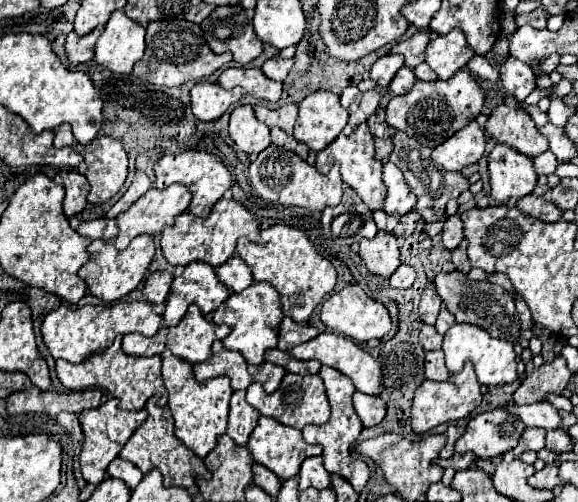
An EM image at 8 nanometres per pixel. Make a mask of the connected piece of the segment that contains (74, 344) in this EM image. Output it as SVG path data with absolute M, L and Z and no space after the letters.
M115 302L111 306L91 306L91 304L81 308L59 306L43 318L41 334L45 346L49 348L55 360L63 358L73 364L79 364L91 354L107 350L117 334L139 332L143 336L153 336L159 328L161 328L161 316L149 302Z

